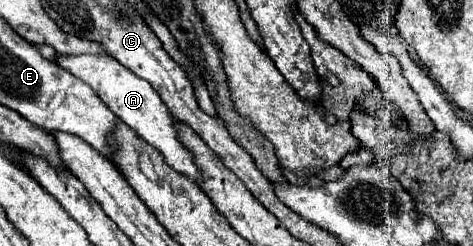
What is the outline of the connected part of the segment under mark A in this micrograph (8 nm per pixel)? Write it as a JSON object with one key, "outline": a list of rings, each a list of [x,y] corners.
{"outline":[[[59,55],[57,65],[69,71],[71,75],[75,75],[77,79],[85,81],[123,123],[127,123],[149,145],[157,147],[173,169],[177,169],[179,173],[187,175],[193,181],[199,181],[199,169],[193,163],[193,155],[177,139],[177,131],[173,127],[175,117],[161,103],[159,95],[145,79],[135,77],[135,73],[131,73],[111,55]]]}

